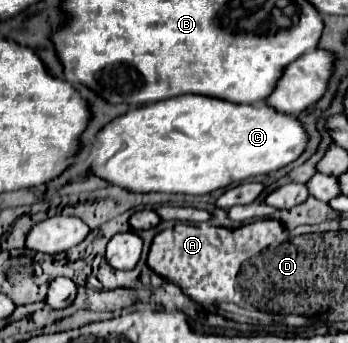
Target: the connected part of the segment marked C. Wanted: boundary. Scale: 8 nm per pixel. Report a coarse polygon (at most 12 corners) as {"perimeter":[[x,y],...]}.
{"perimeter":[[176,96],[112,120],[90,172],[210,194],[298,160],[294,114]]}

